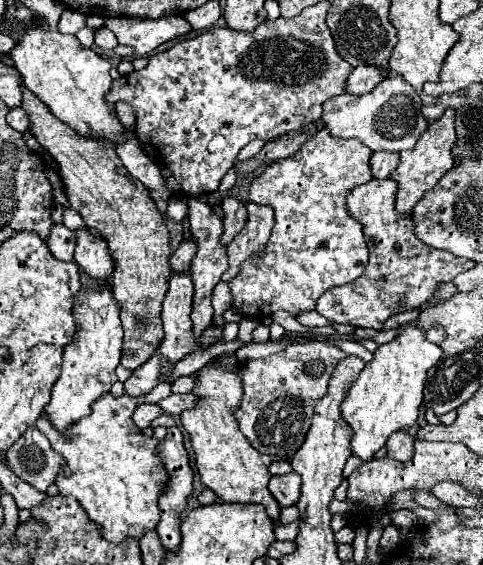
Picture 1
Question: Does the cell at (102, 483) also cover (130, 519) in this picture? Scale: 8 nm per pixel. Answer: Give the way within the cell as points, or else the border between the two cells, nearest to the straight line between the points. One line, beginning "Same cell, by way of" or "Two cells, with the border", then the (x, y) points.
Same cell, by way of (108, 498)

